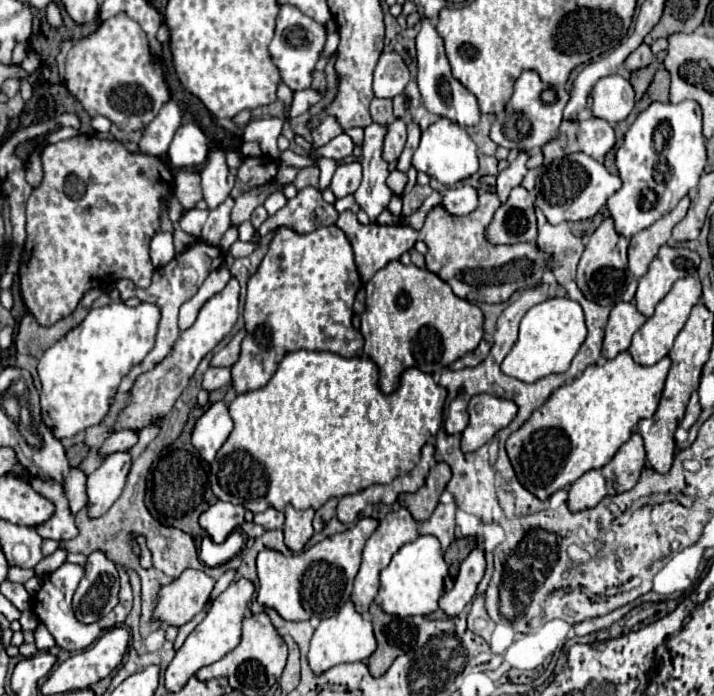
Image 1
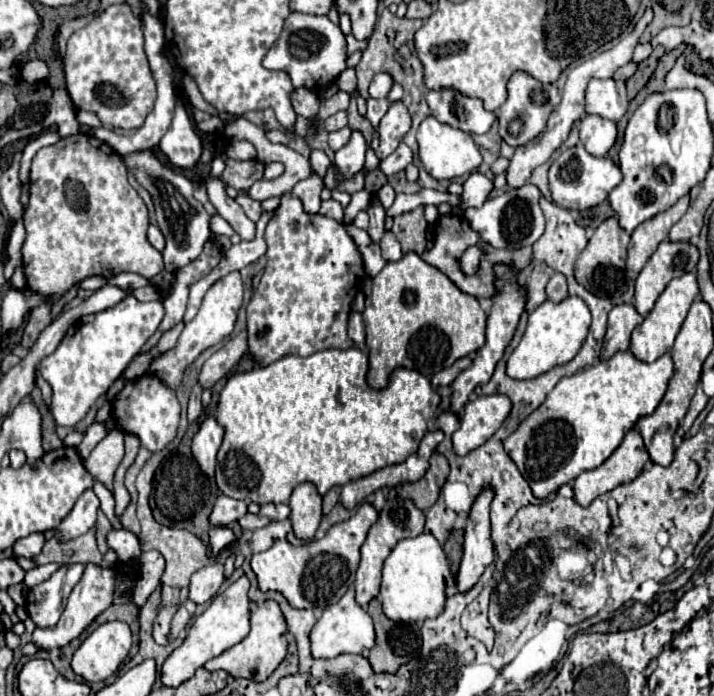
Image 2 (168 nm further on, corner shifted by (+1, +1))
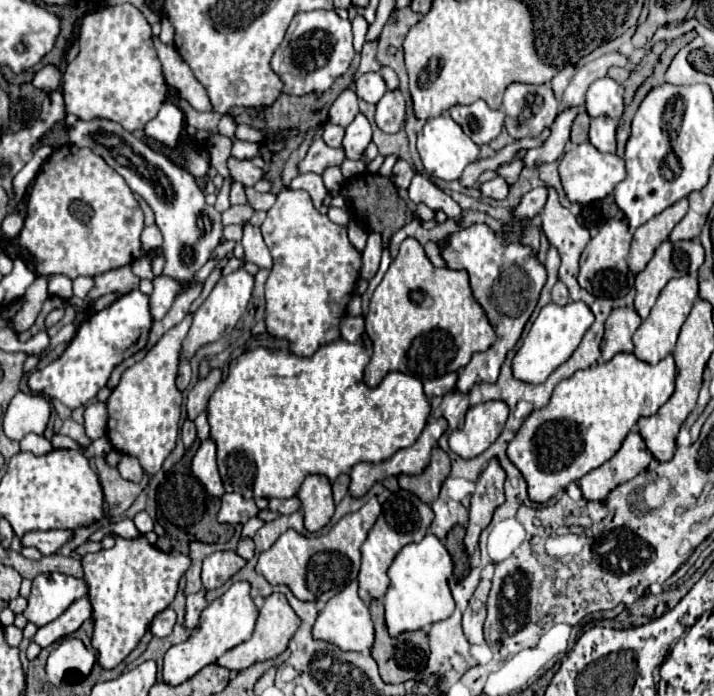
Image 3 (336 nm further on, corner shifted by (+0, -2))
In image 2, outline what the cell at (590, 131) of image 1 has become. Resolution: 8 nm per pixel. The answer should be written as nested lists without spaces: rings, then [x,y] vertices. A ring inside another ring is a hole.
[[[586,116],[578,130],[580,142],[592,156],[606,156],[616,142],[616,124],[600,116]]]

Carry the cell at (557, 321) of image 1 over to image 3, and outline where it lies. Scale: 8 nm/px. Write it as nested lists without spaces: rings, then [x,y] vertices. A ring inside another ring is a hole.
[[[571,301],[567,305],[549,303],[543,307],[531,325],[529,335],[525,337],[521,349],[515,353],[513,359],[513,375],[525,383],[543,383],[561,363],[565,363],[573,351],[579,347],[585,331],[593,325],[595,317],[591,309],[583,301]]]

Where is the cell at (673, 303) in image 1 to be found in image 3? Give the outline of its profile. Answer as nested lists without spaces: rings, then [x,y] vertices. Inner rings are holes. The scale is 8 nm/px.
[[[691,275],[679,277],[679,279],[671,279],[671,283],[667,283],[667,287],[661,291],[655,307],[651,309],[649,317],[639,325],[639,329],[633,335],[633,353],[645,361],[645,363],[659,363],[663,357],[667,357],[677,341],[679,329],[685,323],[693,303],[697,299],[697,279]]]

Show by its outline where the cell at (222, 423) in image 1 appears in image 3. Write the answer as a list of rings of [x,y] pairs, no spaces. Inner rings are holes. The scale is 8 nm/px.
[[[211,439],[203,441],[201,447],[197,449],[191,469],[211,497],[221,497],[225,493],[219,471],[217,471],[217,463],[215,463],[215,443]]]

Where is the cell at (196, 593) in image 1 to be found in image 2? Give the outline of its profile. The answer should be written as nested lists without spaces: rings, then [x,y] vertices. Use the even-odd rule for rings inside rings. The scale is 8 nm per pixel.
[[[216,562],[216,564],[204,566],[202,570],[194,572],[194,576],[190,578],[190,592],[188,592],[190,602],[194,602],[194,604],[208,602],[224,582],[222,570],[224,570],[224,566]]]

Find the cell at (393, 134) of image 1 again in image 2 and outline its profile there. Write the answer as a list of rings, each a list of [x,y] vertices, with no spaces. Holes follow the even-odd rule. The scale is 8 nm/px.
[[[392,102],[378,126],[379,146],[374,150],[376,156],[380,160],[390,156],[398,148],[408,130],[410,130],[410,114],[406,106],[402,102]]]

